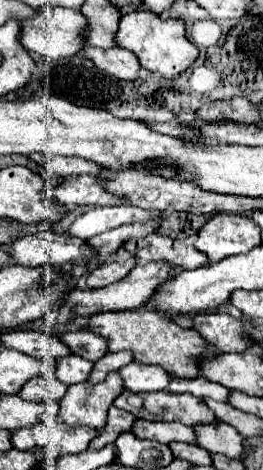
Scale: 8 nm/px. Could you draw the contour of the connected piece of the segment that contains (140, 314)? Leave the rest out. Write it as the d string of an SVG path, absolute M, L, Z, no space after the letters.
M137 309L137 311L115 311L115 313L97 313L89 317L89 325L85 327L91 333L97 333L99 337L107 339L109 351L131 351L133 361L145 363L145 365L159 365L163 367L169 375L173 377L185 377L193 379L199 375L197 367L197 357L207 357L215 355L213 351L207 349L205 339L193 331L193 329L183 329L171 319L163 317L161 313Z

